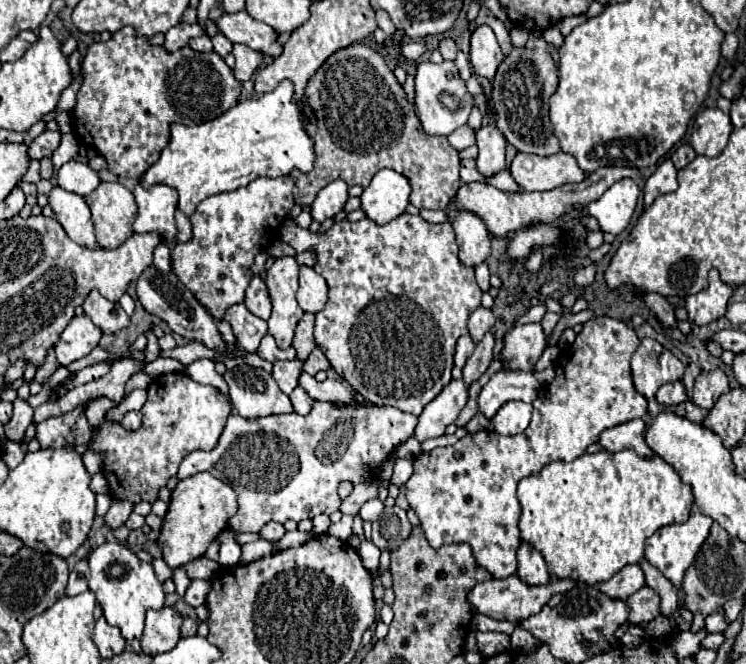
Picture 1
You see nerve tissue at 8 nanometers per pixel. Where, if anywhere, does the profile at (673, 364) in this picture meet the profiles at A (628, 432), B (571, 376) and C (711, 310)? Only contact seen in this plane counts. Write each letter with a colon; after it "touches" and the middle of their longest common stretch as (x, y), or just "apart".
A: apart
B: touches (631, 374)
C: apart

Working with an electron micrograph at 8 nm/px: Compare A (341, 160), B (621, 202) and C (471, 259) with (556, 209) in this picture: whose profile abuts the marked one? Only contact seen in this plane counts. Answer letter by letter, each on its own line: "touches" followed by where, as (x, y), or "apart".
A: touches (456, 193)
B: touches (610, 186)
C: touches (478, 216)

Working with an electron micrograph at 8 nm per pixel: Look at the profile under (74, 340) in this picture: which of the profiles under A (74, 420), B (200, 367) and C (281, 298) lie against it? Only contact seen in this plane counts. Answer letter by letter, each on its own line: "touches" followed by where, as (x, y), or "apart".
A: apart
B: apart
C: apart

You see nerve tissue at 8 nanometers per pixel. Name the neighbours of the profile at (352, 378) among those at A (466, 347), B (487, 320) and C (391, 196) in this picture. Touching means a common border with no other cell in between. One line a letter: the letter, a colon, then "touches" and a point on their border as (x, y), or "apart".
A: touches (455, 347)
B: touches (468, 317)
C: touches (387, 222)

